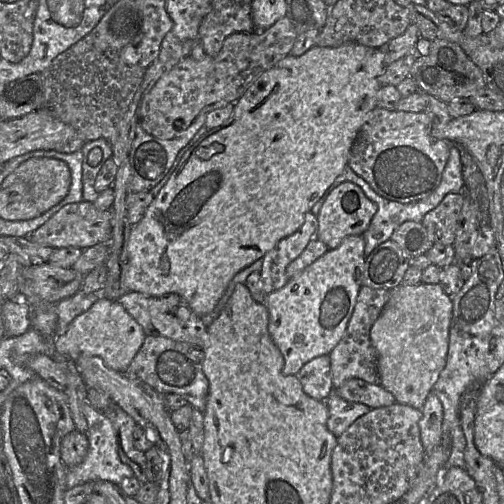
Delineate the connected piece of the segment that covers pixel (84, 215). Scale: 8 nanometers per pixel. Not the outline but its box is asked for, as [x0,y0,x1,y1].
[25,200,112,250]

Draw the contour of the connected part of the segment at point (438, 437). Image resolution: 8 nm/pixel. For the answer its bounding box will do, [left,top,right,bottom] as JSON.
[420,391,443,452]

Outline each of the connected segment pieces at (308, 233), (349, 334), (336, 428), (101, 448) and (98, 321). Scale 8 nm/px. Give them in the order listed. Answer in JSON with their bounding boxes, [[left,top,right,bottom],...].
[[260,211,317,295],[329,286,389,388],[325,391,371,438],[67,402,134,490],[56,296,146,372]]

